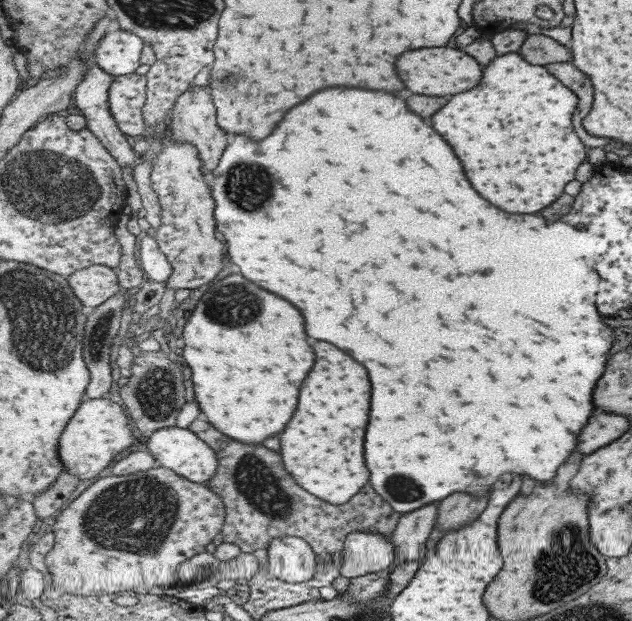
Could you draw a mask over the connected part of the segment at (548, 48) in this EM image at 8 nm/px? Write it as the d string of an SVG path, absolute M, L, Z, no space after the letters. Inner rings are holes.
M541 34L528 35L521 51L530 63L546 66L552 63L562 63L574 60L570 46L558 44L556 40Z

